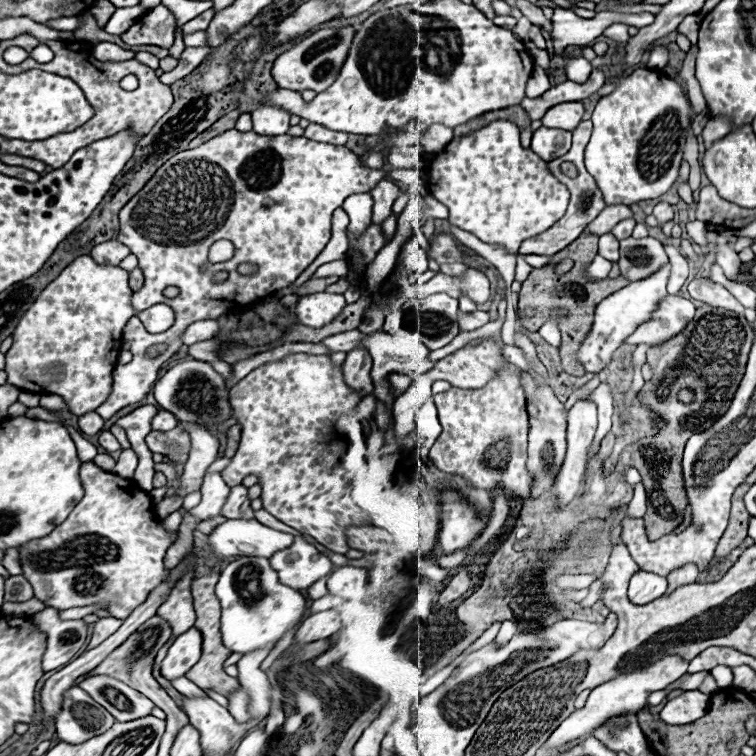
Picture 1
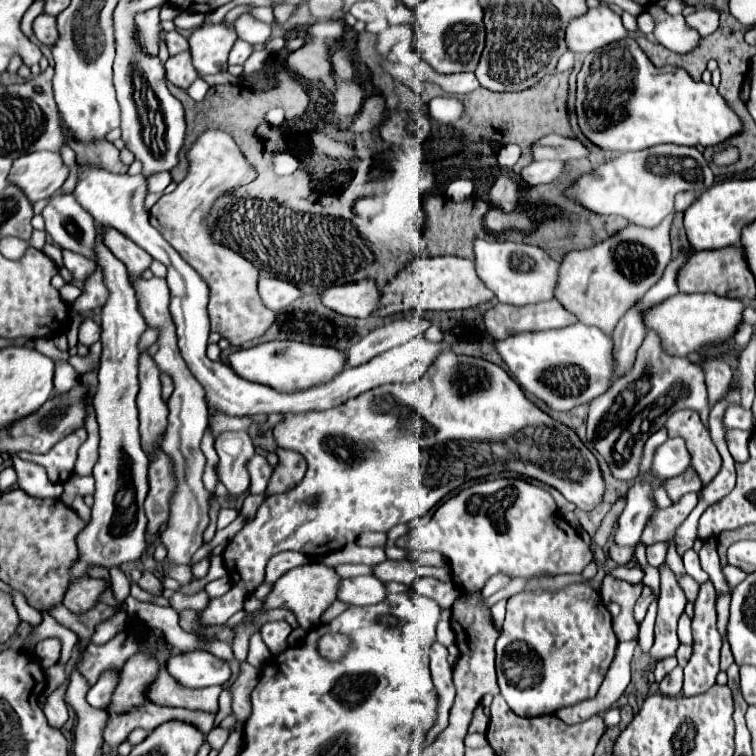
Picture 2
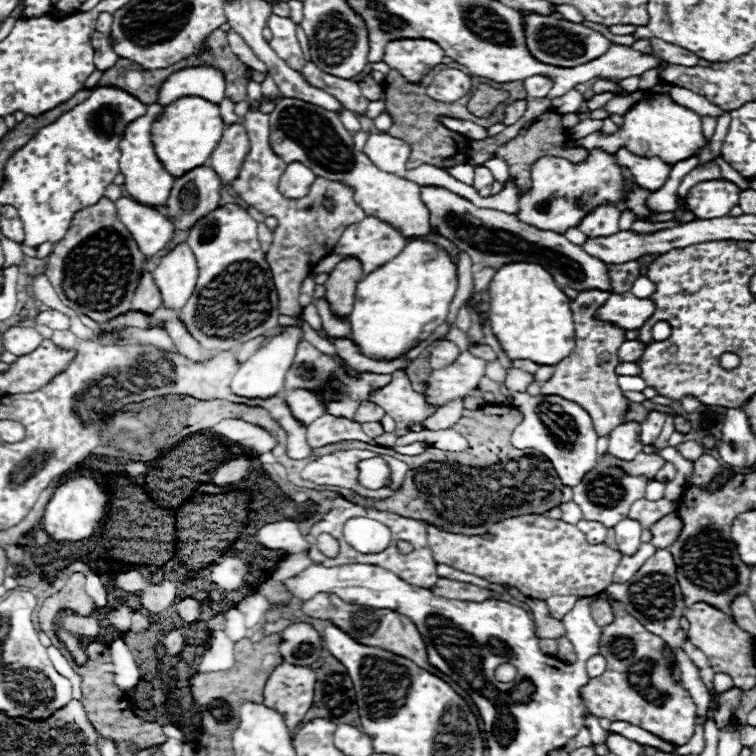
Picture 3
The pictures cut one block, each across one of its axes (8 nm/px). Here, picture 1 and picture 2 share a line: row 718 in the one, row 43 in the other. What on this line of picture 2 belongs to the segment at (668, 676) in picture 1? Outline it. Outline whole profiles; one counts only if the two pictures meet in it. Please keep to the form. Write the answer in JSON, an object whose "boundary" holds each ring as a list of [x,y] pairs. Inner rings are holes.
{"boundary":[[[600,4],[570,20],[566,28],[566,48],[574,54],[588,54],[624,36],[626,28],[622,26],[620,16],[616,16],[606,4]]]}

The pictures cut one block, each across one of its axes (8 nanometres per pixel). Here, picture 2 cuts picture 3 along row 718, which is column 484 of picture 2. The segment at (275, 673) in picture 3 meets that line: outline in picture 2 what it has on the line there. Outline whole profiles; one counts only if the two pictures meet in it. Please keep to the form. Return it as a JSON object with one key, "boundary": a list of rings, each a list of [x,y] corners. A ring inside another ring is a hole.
{"boundary":[[[418,256],[382,288],[374,316],[392,316],[406,310],[464,310],[492,298],[494,294],[476,276],[472,260],[460,256]]]}

